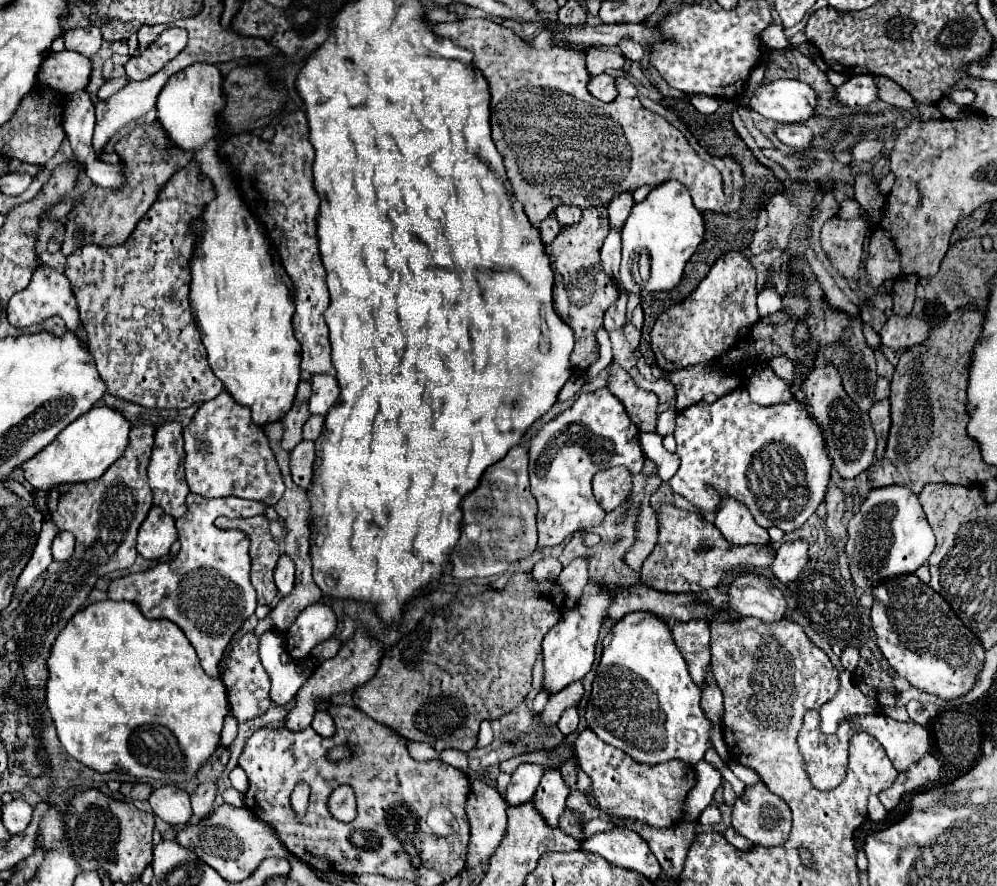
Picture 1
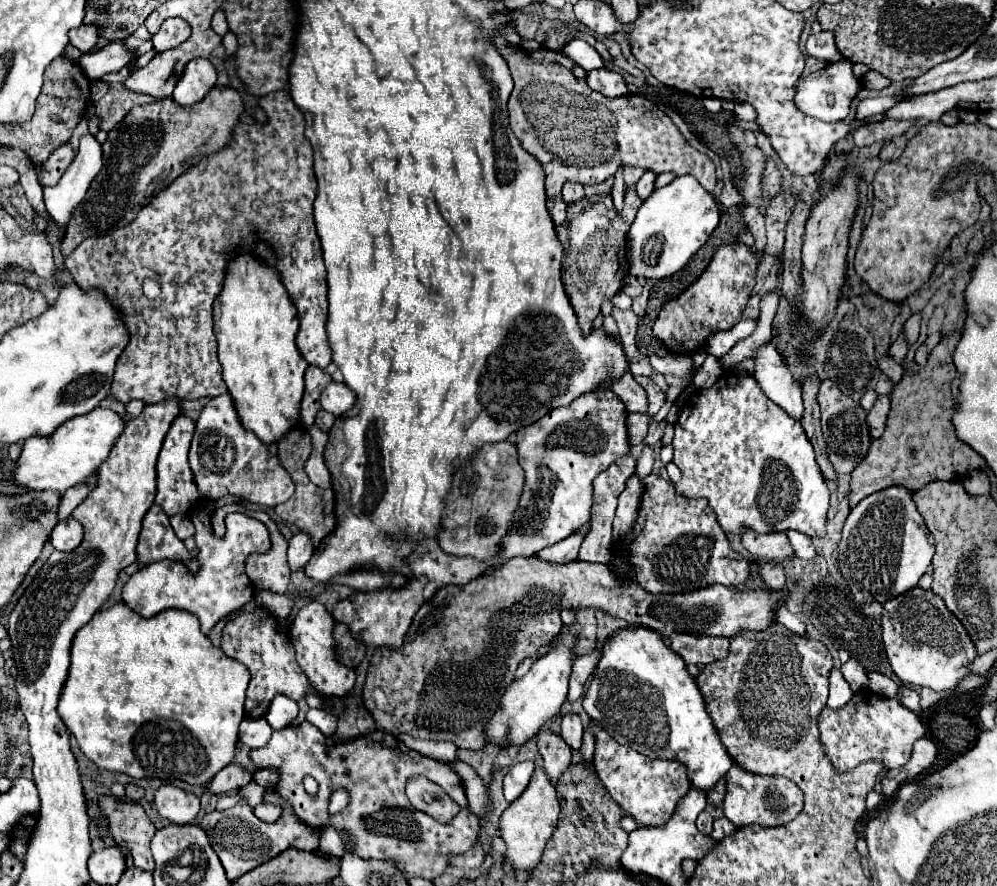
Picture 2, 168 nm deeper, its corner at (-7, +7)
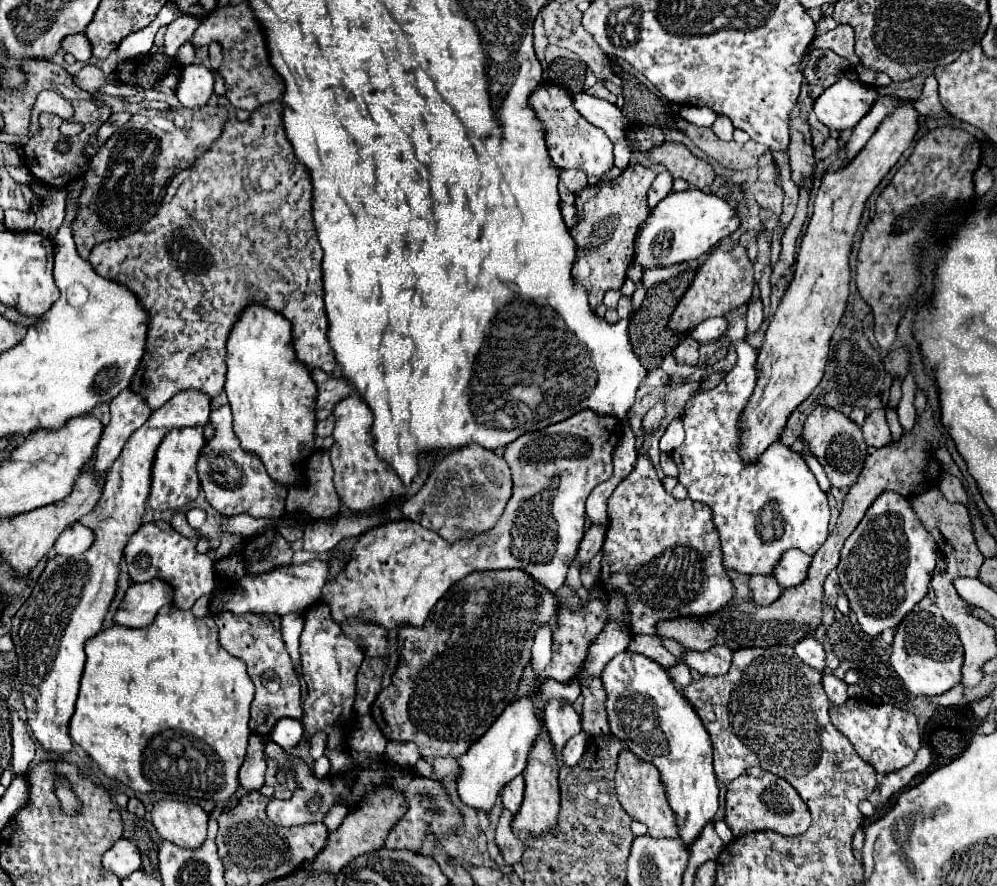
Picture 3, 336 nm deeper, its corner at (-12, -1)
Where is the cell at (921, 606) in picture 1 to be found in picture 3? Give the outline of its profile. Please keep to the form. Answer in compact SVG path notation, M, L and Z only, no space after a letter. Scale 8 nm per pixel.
M914 610L896 628L890 662L912 696L940 696L960 684L964 648L956 630L942 616Z

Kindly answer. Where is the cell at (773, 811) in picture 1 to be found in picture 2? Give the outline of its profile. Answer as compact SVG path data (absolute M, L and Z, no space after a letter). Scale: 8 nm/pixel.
M733 764L725 774L725 780L727 780L727 794L723 800L723 814L737 828L749 824L781 826L797 818L797 814L803 810L803 792L795 782L791 782L785 776L759 776Z

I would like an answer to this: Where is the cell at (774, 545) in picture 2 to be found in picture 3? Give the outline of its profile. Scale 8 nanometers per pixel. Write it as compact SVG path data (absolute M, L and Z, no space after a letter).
M788 550L780 558L780 564L776 564L776 572L772 572L772 576L778 580L782 588L798 586L800 582L804 582L810 562L812 562L812 556L800 550Z

